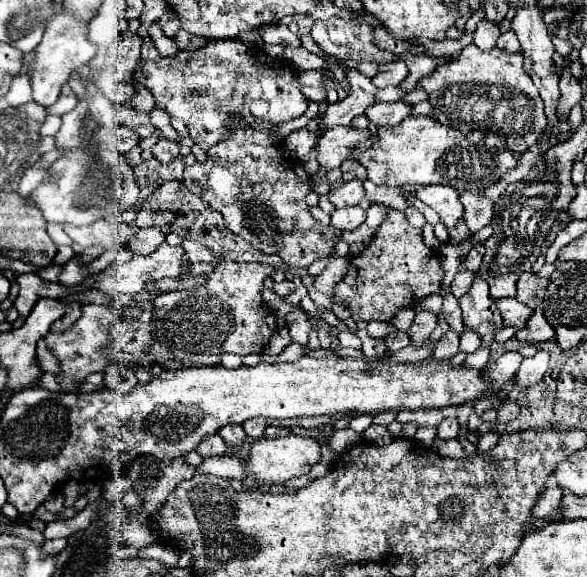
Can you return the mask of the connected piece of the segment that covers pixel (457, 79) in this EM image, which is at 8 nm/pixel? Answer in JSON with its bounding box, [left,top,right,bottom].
[419,43,543,153]

